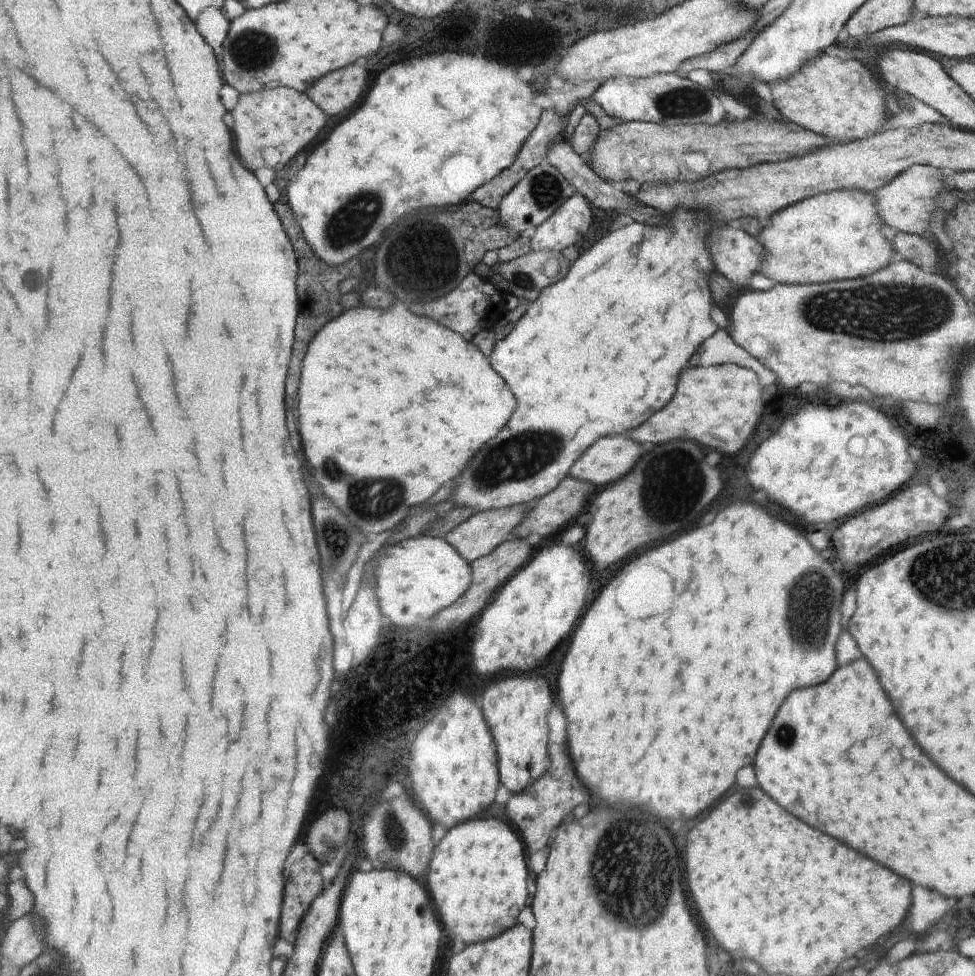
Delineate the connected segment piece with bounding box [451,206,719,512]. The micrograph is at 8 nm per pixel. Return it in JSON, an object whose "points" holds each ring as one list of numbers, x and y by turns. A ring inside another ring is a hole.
{"points":[[679,206,660,225,646,225,632,219,625,219,594,242,588,250,581,254,573,263,566,276,555,284,544,287,538,298,517,321,512,331,501,341,496,341,493,352,489,356,492,368,504,379,516,400,516,408,510,415,506,426,501,429,496,438,491,438,474,458,470,458,468,466,455,478,456,490,452,491,453,503,458,506,472,507,478,511,508,508,516,505,533,504,538,497,543,497,553,491,560,481,568,476,570,467,596,442,599,438,610,435,624,435,646,422,655,412,664,408,674,396,679,381,679,374,689,366,689,360,700,345,710,338,718,329,718,325,710,317,714,305,708,276,715,271,707,246,707,235,714,230,716,224,706,211,687,209]]}

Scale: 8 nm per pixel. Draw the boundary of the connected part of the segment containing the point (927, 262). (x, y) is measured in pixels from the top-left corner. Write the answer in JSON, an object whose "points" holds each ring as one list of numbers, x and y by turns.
{"points":[[899,231,891,241,895,252,900,252,906,261,913,262,926,270,933,270,940,264,936,248,920,235]]}

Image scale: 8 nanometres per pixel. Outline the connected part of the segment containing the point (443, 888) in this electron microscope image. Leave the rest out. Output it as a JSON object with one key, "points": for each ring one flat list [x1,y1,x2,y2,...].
{"points":[[470,819,446,831,438,846,434,847,426,885,435,904,440,924,445,926,447,942,460,938,466,946,489,941,512,928,520,911,528,904,528,868,524,844,512,828,500,820]]}

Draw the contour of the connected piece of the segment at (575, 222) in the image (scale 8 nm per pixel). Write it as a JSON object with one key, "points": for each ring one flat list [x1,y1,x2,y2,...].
{"points":[[578,192,558,207,542,224,539,224,531,236,531,250,564,250,586,234,592,222,588,200]]}

